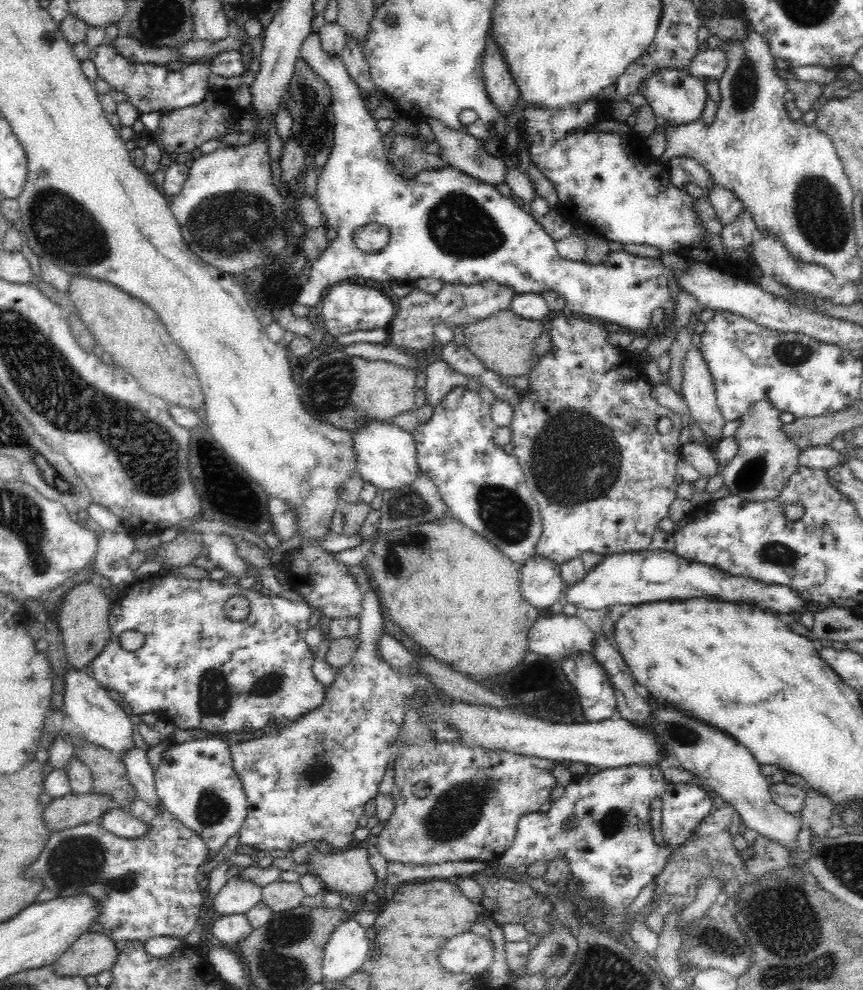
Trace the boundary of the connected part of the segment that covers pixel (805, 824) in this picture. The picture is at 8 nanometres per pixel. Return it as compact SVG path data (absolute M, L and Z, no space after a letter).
M808 791L804 808L800 812L801 827L810 830L811 836L826 837L828 831L834 826L831 821L832 810L834 807L828 797Z

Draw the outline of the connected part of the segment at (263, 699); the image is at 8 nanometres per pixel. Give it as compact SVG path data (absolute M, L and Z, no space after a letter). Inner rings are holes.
M166 572L154 574L149 578L136 581L136 586L130 586L130 590L126 591L128 592L128 594L126 594L126 598L118 600L116 608L114 608L114 610L112 610L112 612L109 614L108 624L110 625L110 638L108 638L108 643L105 645L105 648L102 650L102 652L100 652L100 654L98 654L98 656L96 656L96 658L94 658L94 660L92 660L92 662L90 662L90 664L84 668L84 671L88 676L96 679L106 690L116 690L120 696L119 701L129 713L133 715L144 715L148 714L148 712L157 713L165 718L165 720L168 722L176 725L178 730L183 729L184 731L191 730L196 732L200 730L201 735L208 732L210 732L210 734L214 734L214 732L216 732L216 734L222 735L225 733L236 733L244 735L245 733L253 733L255 730L263 729L265 726L268 726L268 724L280 724L285 726L288 724L288 722L297 720L299 716L308 714L312 708L316 708L316 706L318 706L318 704L324 700L324 685L320 684L314 677L313 670L311 669L313 667L312 652L304 641L304 636L307 634L307 631L310 628L310 626L308 626L308 622L310 620L311 613L313 612L313 610L304 601L291 601L290 599L279 597L273 594L269 596L262 596L259 594L259 592L256 592L252 589L242 590L237 585L234 586L234 584L221 584L219 581L208 580L208 578L203 578L201 580L187 580L187 578L182 578L180 575L167 574ZM126 630L136 630L136 632L143 634L145 637L145 644L142 646L142 648L136 650L136 652L126 652L126 650L122 650L122 648L119 646L118 636L120 636L122 632L126 632Z

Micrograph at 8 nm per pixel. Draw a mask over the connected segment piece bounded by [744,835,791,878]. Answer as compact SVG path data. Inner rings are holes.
M760 835L751 847L755 855L752 859L744 861L748 873L760 878L765 873L779 870L783 867L789 867L790 855L782 845L766 839Z

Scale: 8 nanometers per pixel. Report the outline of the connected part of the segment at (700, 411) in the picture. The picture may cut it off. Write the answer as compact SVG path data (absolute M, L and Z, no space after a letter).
M692 346L688 349L683 371L683 398L688 405L690 416L704 432L709 446L713 448L714 444L724 438L722 429L727 420L717 405L712 375L698 349Z

